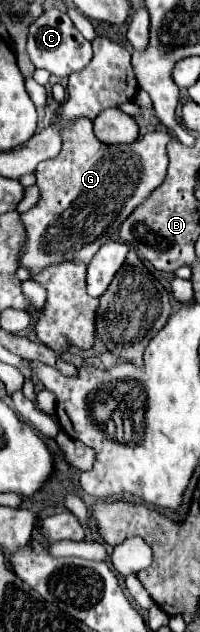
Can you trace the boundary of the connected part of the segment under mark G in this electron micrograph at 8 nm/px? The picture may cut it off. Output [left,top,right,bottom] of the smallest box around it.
[21,118,171,270]

